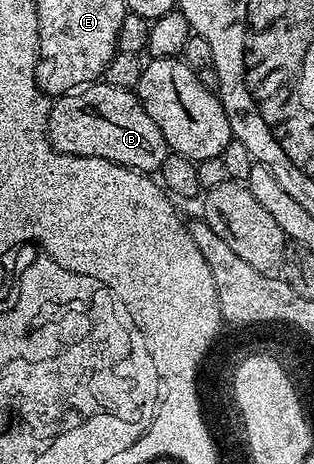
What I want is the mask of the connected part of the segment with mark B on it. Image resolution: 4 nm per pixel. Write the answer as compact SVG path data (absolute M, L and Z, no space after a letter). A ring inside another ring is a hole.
M92 83L54 98L47 112L45 137L58 153L105 159L148 175L158 171L169 152L157 123L149 119L138 96L106 83Z

